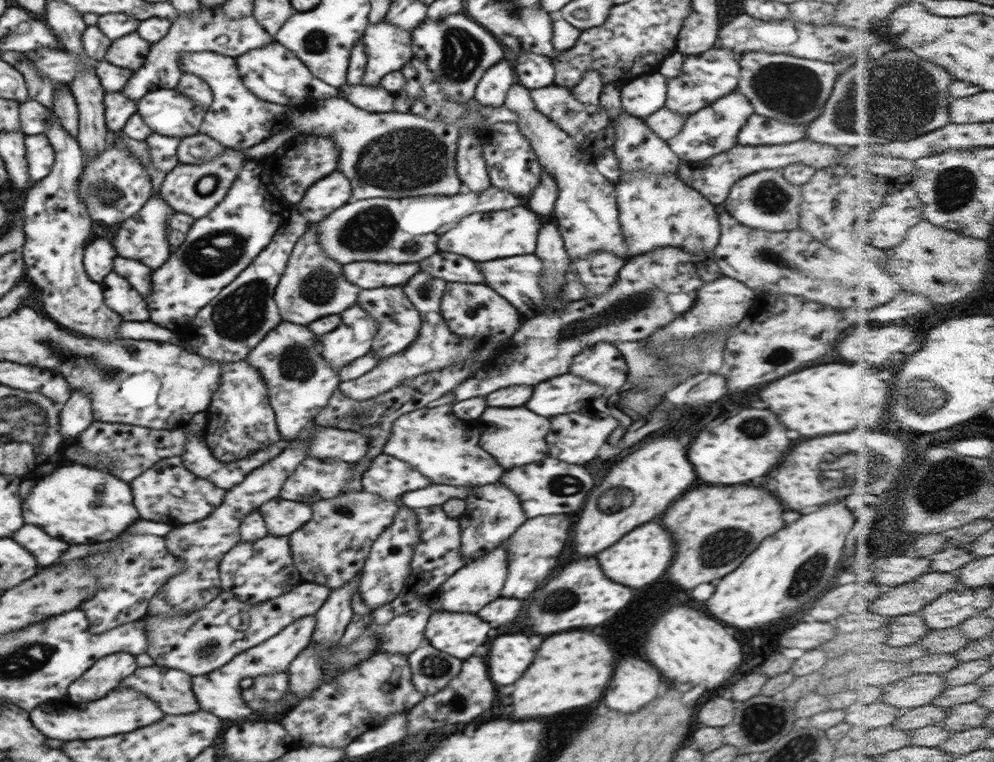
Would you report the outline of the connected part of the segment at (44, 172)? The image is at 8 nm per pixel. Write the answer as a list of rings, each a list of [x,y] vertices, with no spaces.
[[[45,134],[25,135],[24,144],[28,177],[35,184],[50,174],[55,163],[55,150]]]

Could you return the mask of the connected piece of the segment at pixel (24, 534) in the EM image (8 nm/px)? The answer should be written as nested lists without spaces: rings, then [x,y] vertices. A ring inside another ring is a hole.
[[[24,524],[20,530],[16,530],[16,534],[12,534],[12,540],[16,540],[34,558],[38,558],[38,566],[52,564],[70,546],[70,544],[64,544],[62,540],[54,540],[42,528],[36,528],[32,524]]]

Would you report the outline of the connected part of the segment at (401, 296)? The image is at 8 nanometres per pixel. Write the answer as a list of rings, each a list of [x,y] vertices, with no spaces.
[[[402,286],[394,288],[372,288],[362,289],[357,298],[357,304],[364,308],[364,311],[377,322],[377,329],[371,350],[380,359],[398,355],[399,352],[412,347],[414,339],[420,332],[421,320],[418,310],[414,308],[412,301],[404,294]]]

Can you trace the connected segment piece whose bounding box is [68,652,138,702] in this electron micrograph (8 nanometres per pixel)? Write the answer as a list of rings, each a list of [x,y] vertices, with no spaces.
[[[117,652],[100,658],[80,680],[72,682],[68,696],[74,702],[92,702],[106,696],[120,680],[130,676],[138,668],[136,656],[127,652]]]

